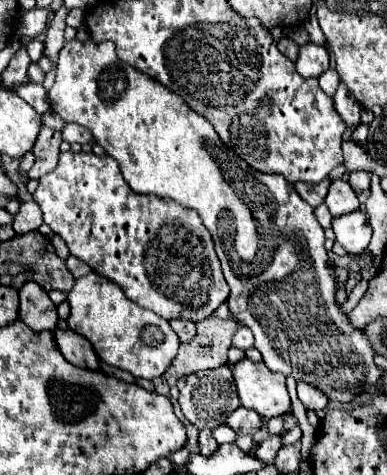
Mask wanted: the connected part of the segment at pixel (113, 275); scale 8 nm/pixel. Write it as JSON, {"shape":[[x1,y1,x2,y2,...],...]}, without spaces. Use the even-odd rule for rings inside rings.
{"shape":[[92,151,62,155,58,167,52,173,40,177,34,201,38,201,44,213,44,223,48,223,50,229,68,243,70,253,86,261,92,271,118,283,126,297,136,301,140,307,150,309,168,321,186,319,198,323,212,315,218,305,228,299,230,289,214,253,214,243,198,213,184,209,174,201,134,193,124,181,114,157,96,155]]}

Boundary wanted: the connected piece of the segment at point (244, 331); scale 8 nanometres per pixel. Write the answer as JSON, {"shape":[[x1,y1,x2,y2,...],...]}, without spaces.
{"shape":[[240,327,232,339,232,345,238,347,238,349,250,349,254,347,254,335,248,327]]}

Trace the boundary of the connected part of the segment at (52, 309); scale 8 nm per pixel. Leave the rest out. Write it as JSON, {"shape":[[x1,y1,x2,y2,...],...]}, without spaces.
{"shape":[[34,281,22,285,20,289,20,313,18,317,32,329,32,331,54,331,58,323,56,305,50,301,48,293,40,289]]}

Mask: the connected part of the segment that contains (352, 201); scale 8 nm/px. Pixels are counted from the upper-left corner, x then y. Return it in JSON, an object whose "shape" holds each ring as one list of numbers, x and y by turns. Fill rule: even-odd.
{"shape":[[338,179,330,185,330,191,326,195,326,205,332,217,342,217,344,213,356,211,360,207,360,201,348,183,344,179]]}

